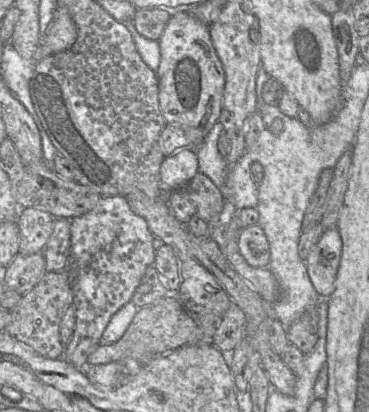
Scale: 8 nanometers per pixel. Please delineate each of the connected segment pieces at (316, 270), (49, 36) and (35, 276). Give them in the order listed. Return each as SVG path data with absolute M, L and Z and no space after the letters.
M331 227L321 234L305 260L310 281L321 298L329 298L335 290L341 252L338 228Z
M57 7L38 48L38 59L69 49L76 39L77 28L70 13L65 7Z
M18 253L4 268L4 283L7 288L23 296L38 284L46 272L46 259L43 253Z

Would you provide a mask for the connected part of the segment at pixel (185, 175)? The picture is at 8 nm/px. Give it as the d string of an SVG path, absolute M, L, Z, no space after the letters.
M194 147L182 148L164 158L160 166L163 194L169 194L189 182L199 171Z

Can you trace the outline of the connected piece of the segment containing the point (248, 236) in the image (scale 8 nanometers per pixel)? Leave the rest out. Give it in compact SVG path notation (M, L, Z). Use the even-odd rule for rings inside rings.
M258 225L243 228L237 239L238 251L252 267L268 267L270 249L263 229Z

